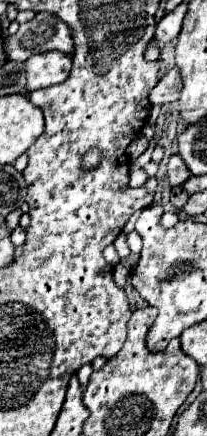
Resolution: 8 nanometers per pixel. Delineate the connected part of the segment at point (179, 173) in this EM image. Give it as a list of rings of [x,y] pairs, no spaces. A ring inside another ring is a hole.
[[[171,155],[167,163],[167,179],[171,185],[181,185],[191,177],[191,171],[185,167],[183,159],[179,155]]]

